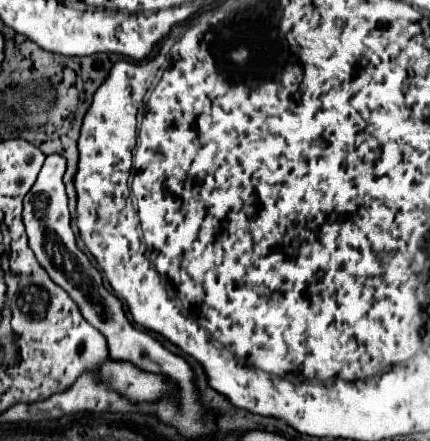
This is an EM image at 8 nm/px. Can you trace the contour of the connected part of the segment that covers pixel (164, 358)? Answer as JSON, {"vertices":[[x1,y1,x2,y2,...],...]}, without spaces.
{"vertices":[[59,153,47,155,37,181,33,183,33,187,23,199,23,207,25,207,23,223,25,223,29,245,35,257,39,259,43,269,49,271,51,279,71,295,71,299,79,305,79,311,85,315,85,319,105,335,111,359,127,359,135,363,137,367,143,367,155,373,163,373,169,379,175,379,177,387,185,391,187,399,191,391,193,395,197,395,199,389,195,385,195,375,189,363,181,355,175,355,169,349,165,349,161,341,153,339,145,331,131,325,131,321,125,317,121,301,111,291,105,289,101,273,91,265,87,255,77,247,75,233,71,229,71,215,69,215,67,193,65,193,65,183,63,183,65,169,67,169,67,159,63,155]]}

